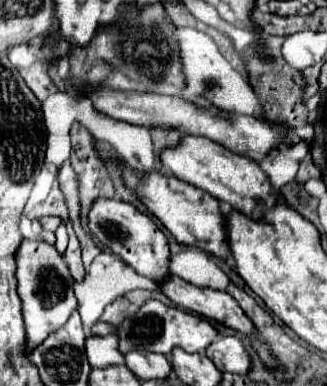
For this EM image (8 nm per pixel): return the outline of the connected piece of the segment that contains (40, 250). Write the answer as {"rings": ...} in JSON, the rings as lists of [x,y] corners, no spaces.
{"rings":[[[23,240],[17,254],[17,284],[19,284],[19,298],[23,302],[23,318],[27,330],[27,352],[41,344],[51,332],[67,322],[71,312],[77,308],[77,300],[73,294],[73,276],[69,266],[65,264],[63,256],[45,242],[31,242]]]}

